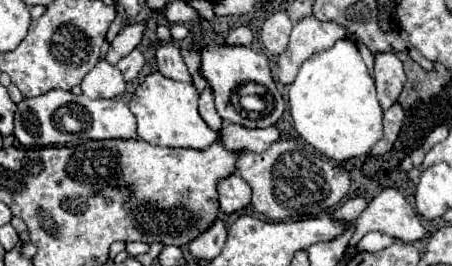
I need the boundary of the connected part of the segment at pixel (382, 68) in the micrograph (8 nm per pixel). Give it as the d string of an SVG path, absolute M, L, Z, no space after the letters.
M379 52L375 54L375 74L373 76L375 76L379 104L383 110L389 110L397 102L405 86L405 80L407 80L403 64L395 54Z

